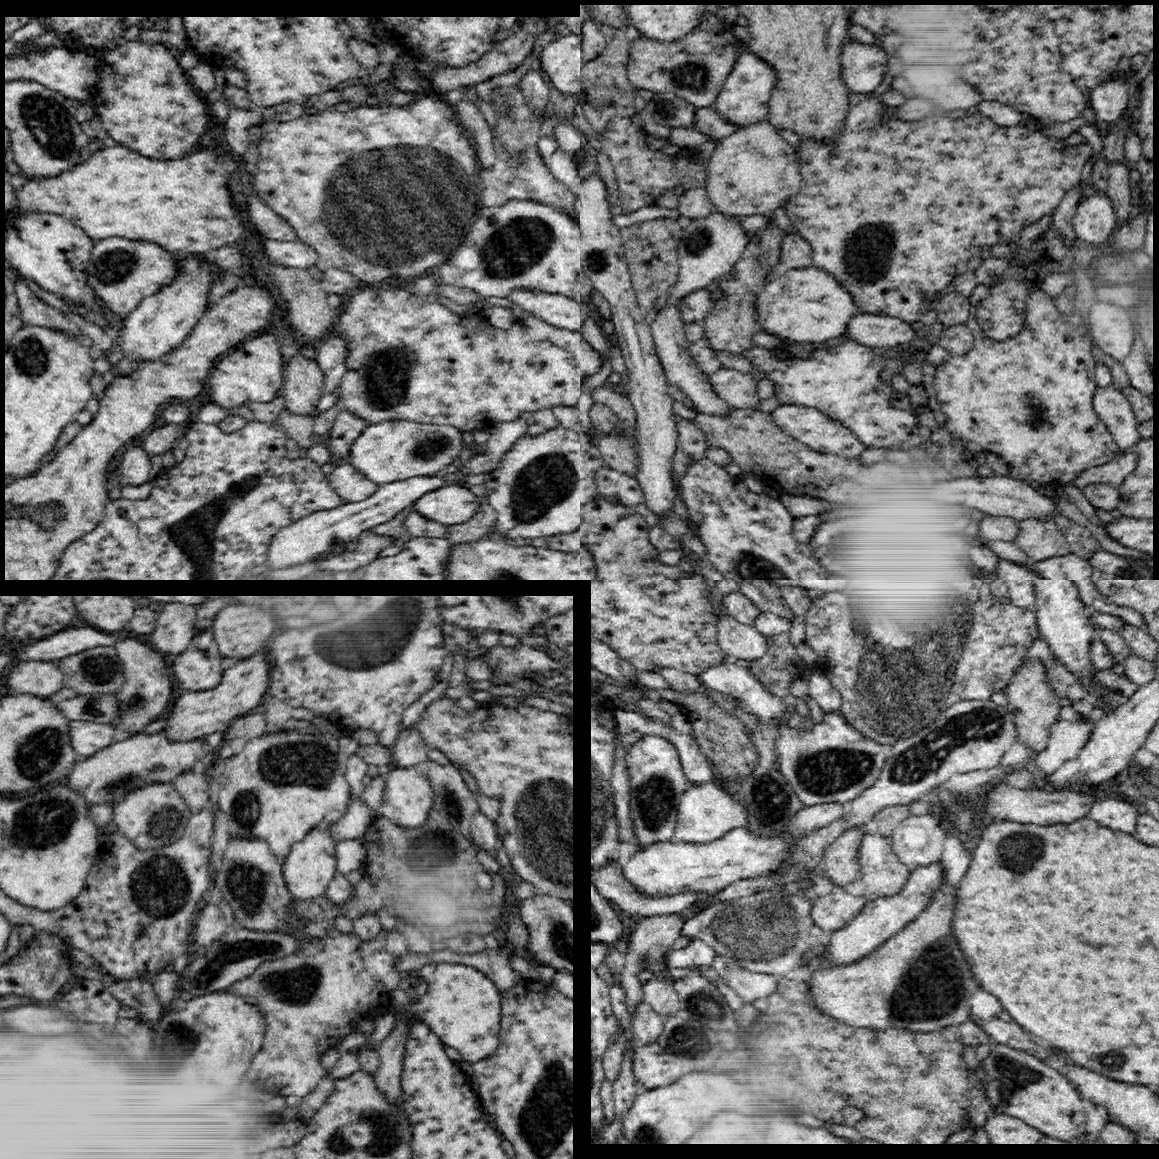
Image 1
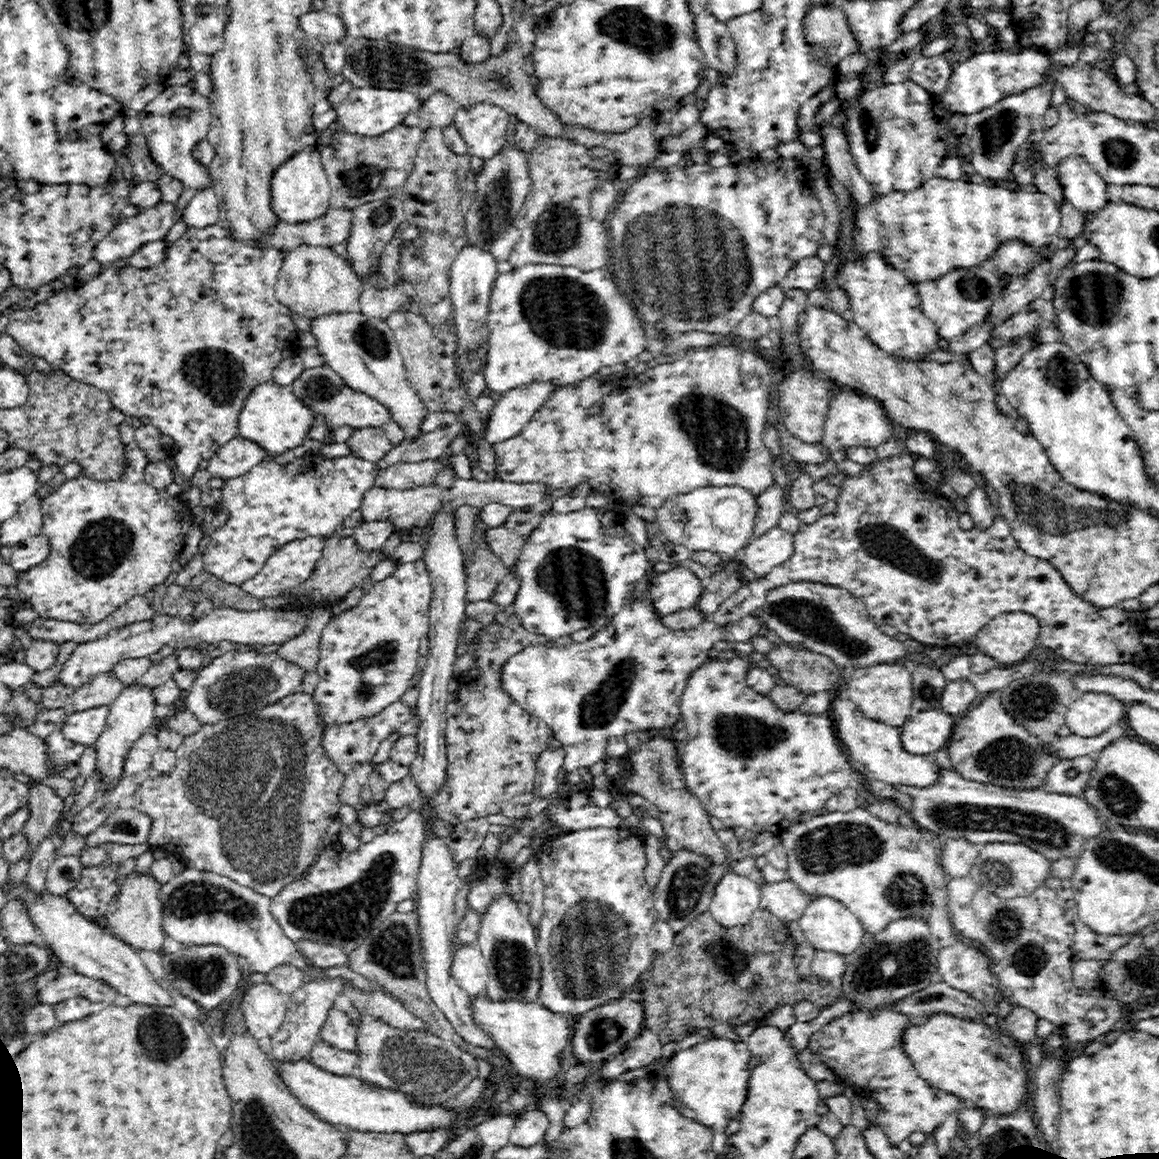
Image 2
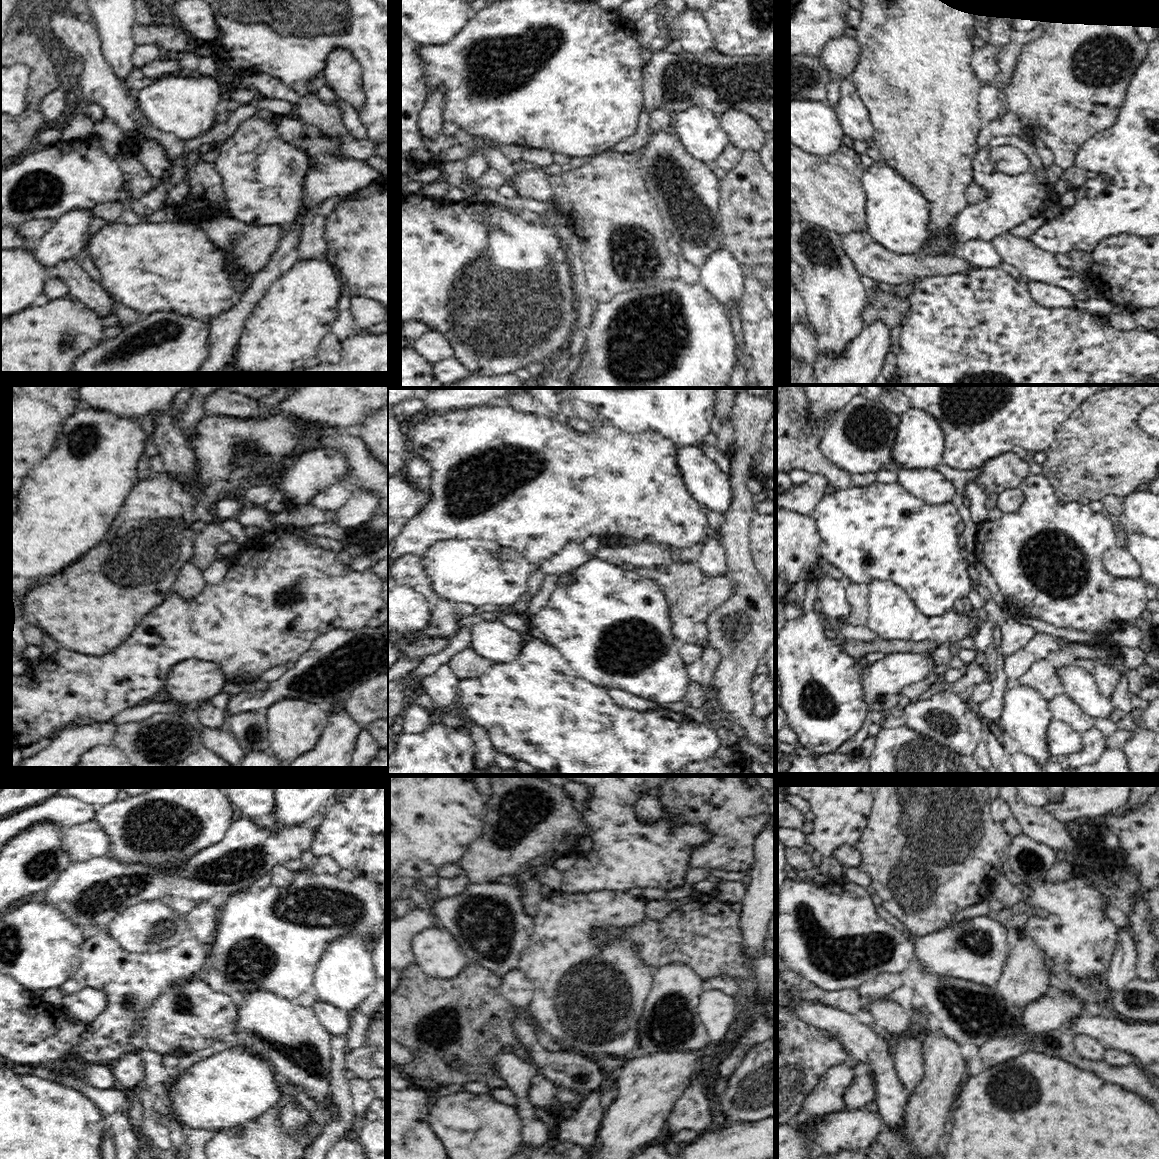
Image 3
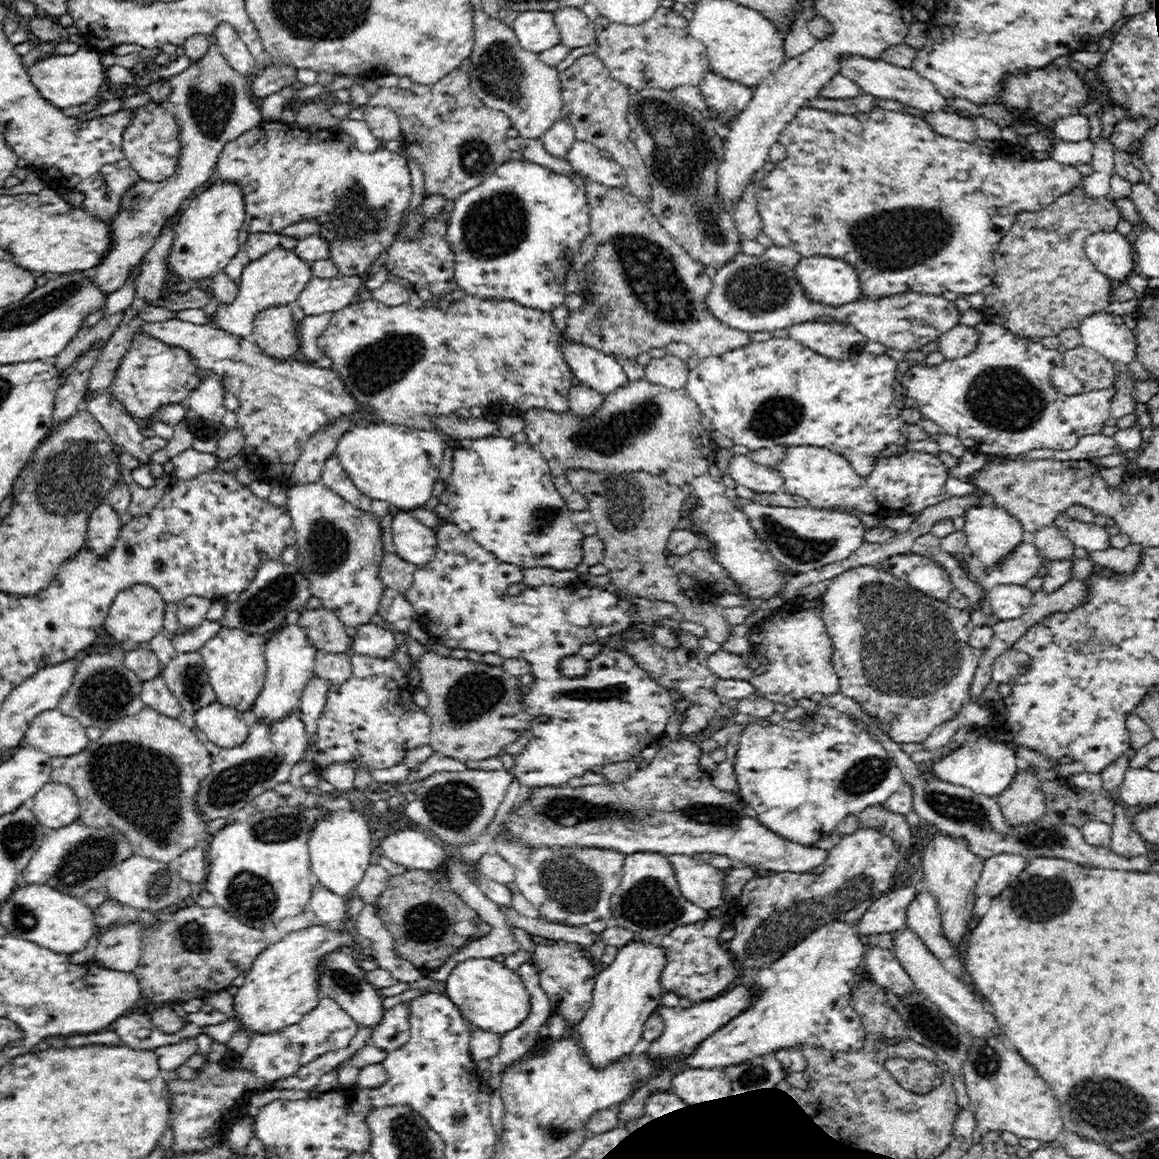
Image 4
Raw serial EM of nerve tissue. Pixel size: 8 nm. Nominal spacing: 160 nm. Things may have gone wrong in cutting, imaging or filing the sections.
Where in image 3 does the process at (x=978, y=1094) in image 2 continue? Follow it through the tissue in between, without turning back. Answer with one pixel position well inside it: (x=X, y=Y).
(x=224, y=1091)

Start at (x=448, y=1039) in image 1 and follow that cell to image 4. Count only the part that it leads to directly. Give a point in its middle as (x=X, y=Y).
(x=495, y=999)

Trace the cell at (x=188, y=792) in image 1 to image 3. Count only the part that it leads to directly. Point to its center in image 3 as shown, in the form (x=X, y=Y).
(x=203, y=921)

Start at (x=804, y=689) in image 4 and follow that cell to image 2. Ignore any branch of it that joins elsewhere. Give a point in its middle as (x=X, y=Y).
(x=349, y=744)

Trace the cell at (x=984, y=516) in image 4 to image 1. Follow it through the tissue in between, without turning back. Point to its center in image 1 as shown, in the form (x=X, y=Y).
(x=1071, y=637)

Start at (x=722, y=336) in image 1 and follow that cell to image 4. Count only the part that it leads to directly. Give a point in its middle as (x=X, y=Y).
(x=672, y=372)

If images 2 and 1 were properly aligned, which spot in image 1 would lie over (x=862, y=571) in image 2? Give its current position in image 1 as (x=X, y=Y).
(x=260, y=521)

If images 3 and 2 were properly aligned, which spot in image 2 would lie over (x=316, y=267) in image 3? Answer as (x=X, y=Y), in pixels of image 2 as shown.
(x=847, y=236)

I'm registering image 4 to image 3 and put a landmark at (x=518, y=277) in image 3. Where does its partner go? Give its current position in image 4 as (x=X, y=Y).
(x=370, y=188)

